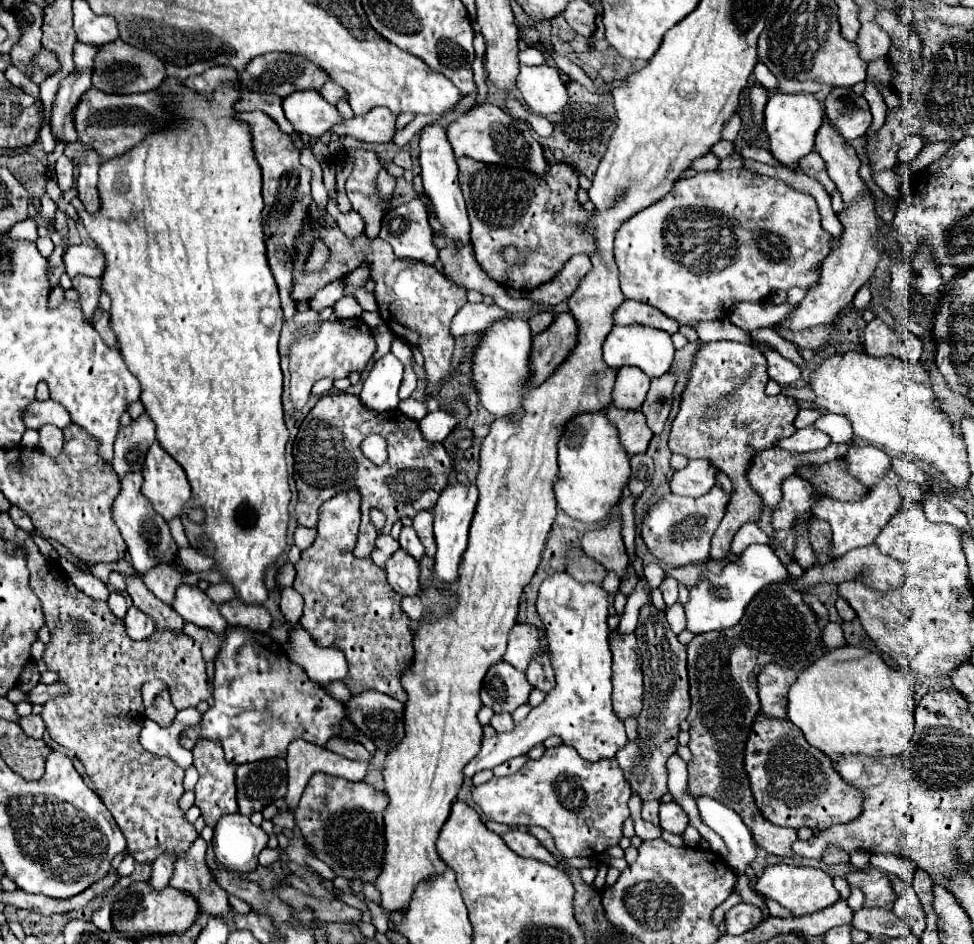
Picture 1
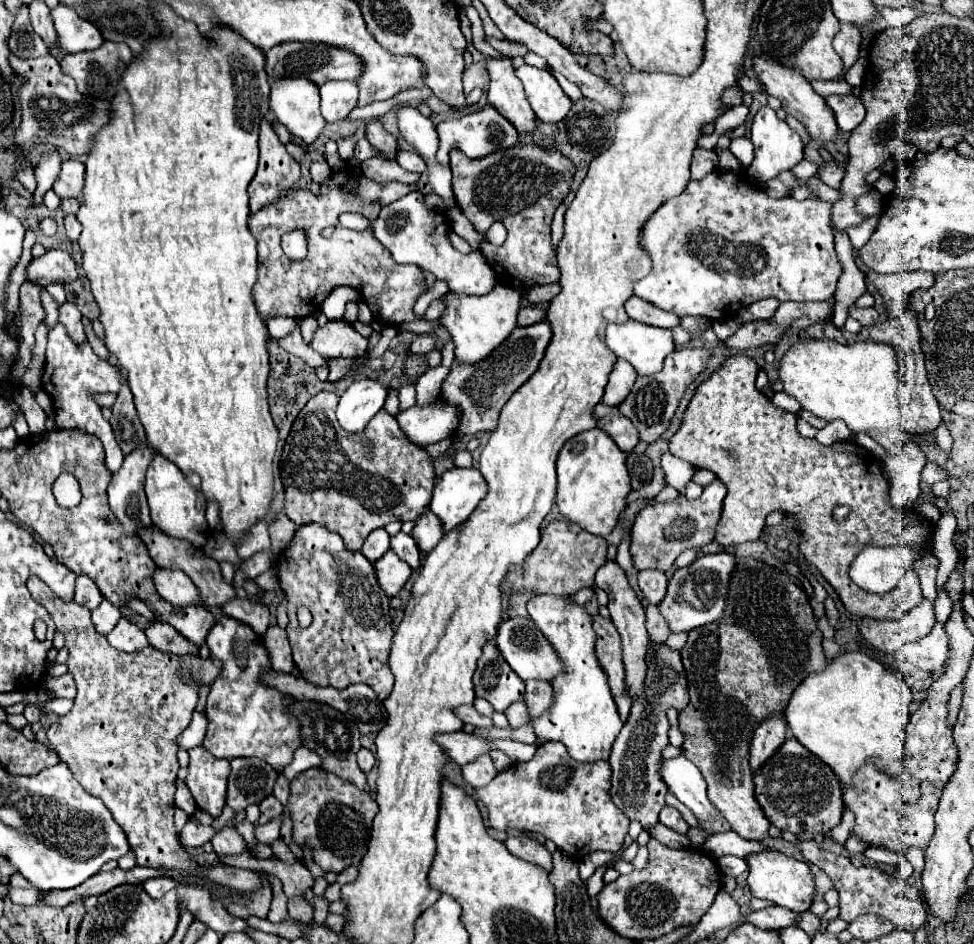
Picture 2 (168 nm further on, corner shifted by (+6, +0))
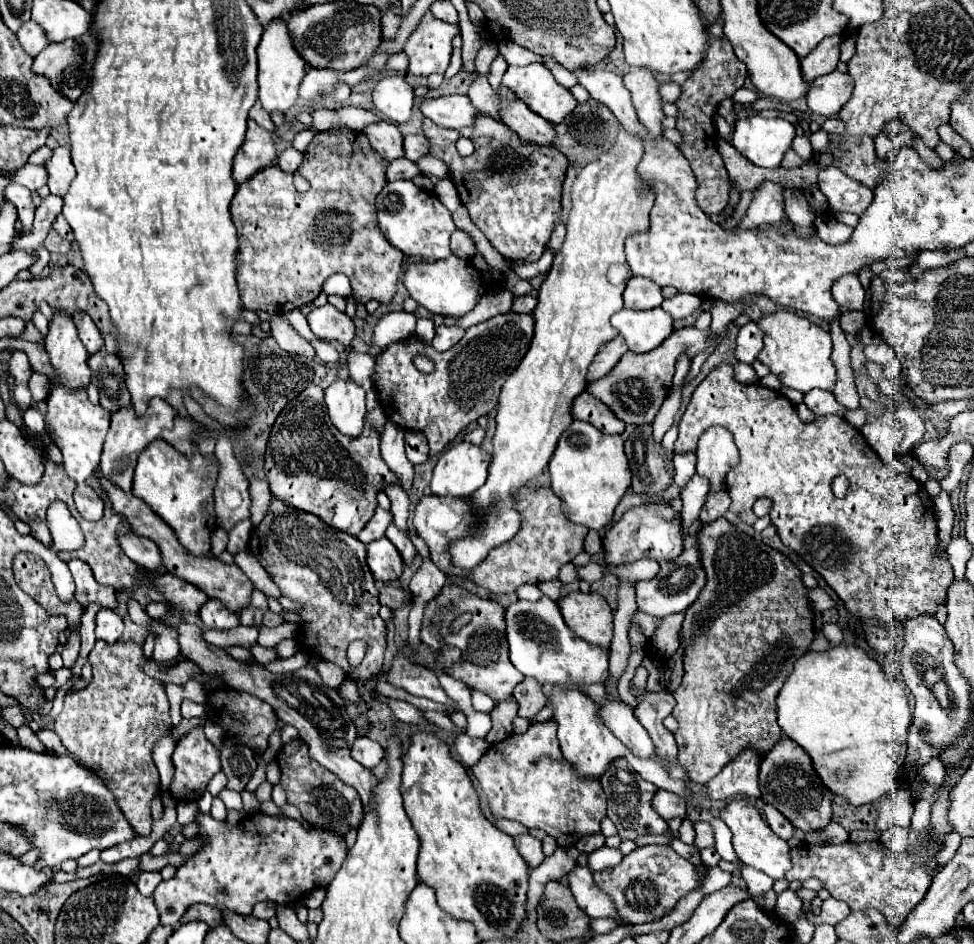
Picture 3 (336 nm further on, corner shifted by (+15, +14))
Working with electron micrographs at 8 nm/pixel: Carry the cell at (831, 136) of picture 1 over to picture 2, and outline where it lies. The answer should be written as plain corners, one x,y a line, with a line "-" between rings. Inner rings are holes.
764,55
758,57
758,59
754,59
754,71
758,73
760,81
766,85
768,95
774,95
774,97
778,97
782,101
784,111
788,115
794,115
806,127
806,131
810,133
810,139
814,139
814,141
820,143
820,149
826,149
826,143
836,141
836,137
838,137
838,125
836,125
834,113
824,103
824,99
818,93
814,93
812,85
802,77
800,71
788,69
788,67
776,63
776,61
770,61

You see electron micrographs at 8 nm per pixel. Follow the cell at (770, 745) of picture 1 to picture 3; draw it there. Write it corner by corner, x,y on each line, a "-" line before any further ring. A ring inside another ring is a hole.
785,737
777,747
773,747
771,753
763,757
759,769
759,789
761,789
761,799
767,805
779,809
793,823
793,827
803,829
805,833
821,831
831,823
833,795
825,789
825,785
815,775
809,755
789,737

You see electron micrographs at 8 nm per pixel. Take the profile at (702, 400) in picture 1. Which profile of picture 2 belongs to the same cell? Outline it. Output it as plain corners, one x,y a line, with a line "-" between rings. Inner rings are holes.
730,355
716,369
718,375
706,379
692,395
688,409
684,411
680,429
670,439
670,453
688,461
696,469
712,471
728,489
724,499
722,517
716,527
718,545
732,545
744,541
760,539
766,515
770,511
784,511
786,515
794,515
800,523
802,541
800,551
808,563
816,565
822,577
834,587
840,595
844,607
856,617
872,617
872,619
900,619
906,611
916,607
922,601
922,591
918,583
918,575
910,569
902,581
884,595
870,595
862,591
858,585
848,579
848,565
858,555
858,551
866,545
910,545
920,547
932,535
930,523
916,511
894,511
888,503
890,485
882,475
882,461
874,457
870,451
860,447
854,441
838,441
830,447
822,447
816,439
806,439
796,431
796,415
776,409
770,399
756,389
758,365
748,355
-
836,505
848,505
852,509
848,521
838,523
832,519
832,509

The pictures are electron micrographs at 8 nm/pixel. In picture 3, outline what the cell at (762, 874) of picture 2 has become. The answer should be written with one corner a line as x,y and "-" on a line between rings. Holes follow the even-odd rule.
735,799
729,801
723,809
721,809
721,819
727,823
727,827
733,831
733,849
737,853
737,857
749,865
755,867
763,873
767,873
769,877
777,879
785,879
785,873
791,869
791,857
789,857
789,845
787,841
783,841
781,837
777,837
771,827
765,823
765,819
759,815
757,807
753,803
749,803
747,799

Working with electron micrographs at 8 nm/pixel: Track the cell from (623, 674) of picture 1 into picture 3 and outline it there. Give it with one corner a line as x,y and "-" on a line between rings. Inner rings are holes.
573,591
559,599
559,609
567,627
581,639
609,645
613,637
613,611
599,593

